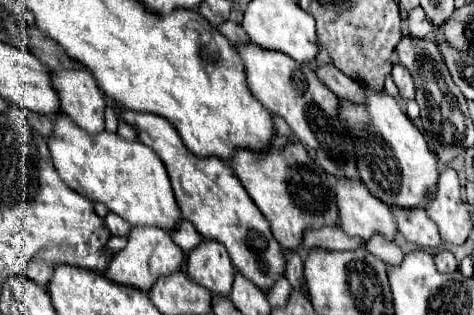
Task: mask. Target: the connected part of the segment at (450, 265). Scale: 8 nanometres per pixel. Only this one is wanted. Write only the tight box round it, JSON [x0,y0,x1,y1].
[435,250,457,272]

